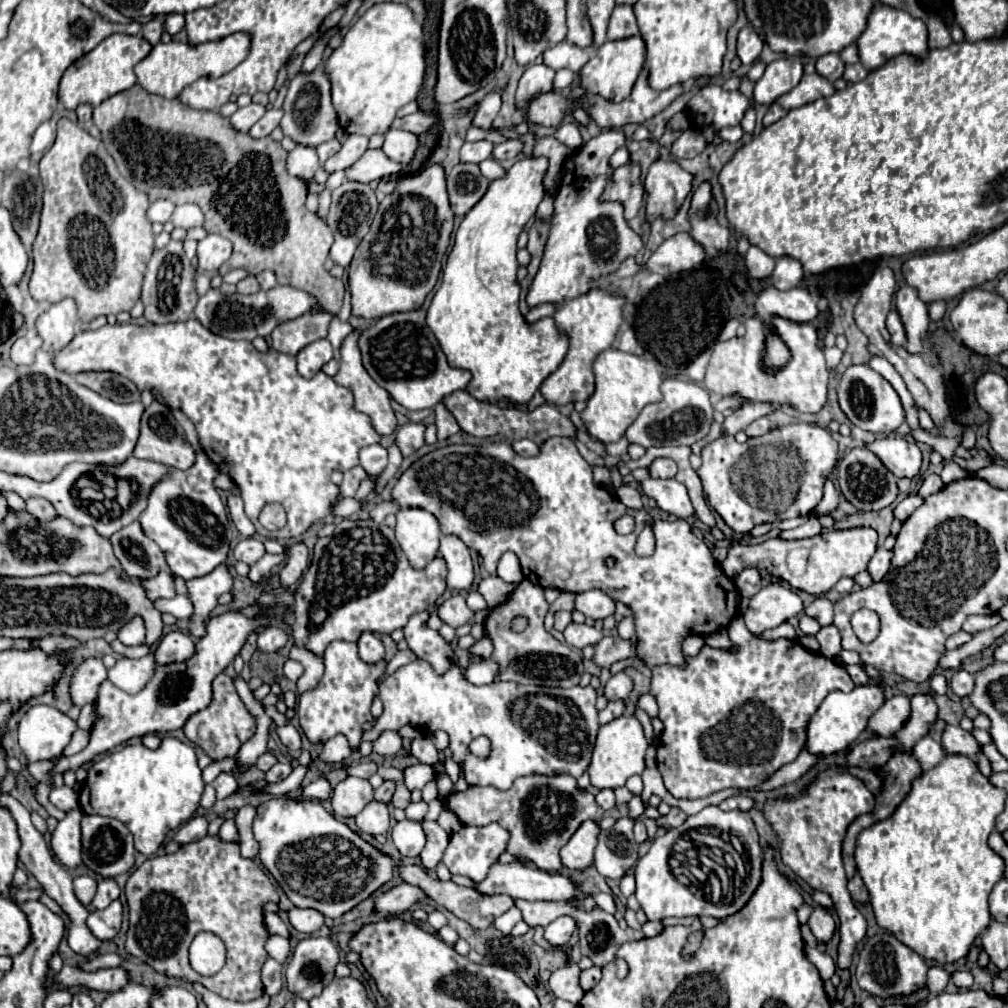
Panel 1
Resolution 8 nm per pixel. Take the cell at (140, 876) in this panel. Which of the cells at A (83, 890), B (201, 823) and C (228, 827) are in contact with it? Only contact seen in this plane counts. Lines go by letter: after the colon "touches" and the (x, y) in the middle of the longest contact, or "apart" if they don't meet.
A: apart
B: touches (194, 841)
C: touches (227, 840)

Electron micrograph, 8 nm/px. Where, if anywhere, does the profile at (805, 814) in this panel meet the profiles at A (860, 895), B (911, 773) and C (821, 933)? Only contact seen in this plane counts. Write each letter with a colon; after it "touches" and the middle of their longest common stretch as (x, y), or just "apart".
A: touches (850, 893)
B: touches (845, 834)
C: touches (836, 921)

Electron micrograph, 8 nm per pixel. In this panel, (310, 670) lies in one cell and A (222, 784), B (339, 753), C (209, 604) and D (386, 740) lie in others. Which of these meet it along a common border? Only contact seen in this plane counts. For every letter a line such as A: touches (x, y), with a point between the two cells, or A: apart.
A: apart
B: apart
C: apart
D: apart

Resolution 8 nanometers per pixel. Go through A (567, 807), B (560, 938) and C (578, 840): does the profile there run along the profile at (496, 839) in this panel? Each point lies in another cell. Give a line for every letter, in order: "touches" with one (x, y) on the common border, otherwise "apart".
A: touches (490, 823)
B: apart
C: apart

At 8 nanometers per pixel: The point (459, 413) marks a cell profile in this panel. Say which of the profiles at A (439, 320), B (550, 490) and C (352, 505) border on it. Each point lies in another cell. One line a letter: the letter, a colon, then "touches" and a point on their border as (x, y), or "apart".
A: touches (478, 399)
B: touches (558, 436)
C: apart

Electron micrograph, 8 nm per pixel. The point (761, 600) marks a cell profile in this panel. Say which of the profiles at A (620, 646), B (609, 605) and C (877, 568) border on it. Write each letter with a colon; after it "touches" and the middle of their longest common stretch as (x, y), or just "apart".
A: apart
B: apart
C: apart

